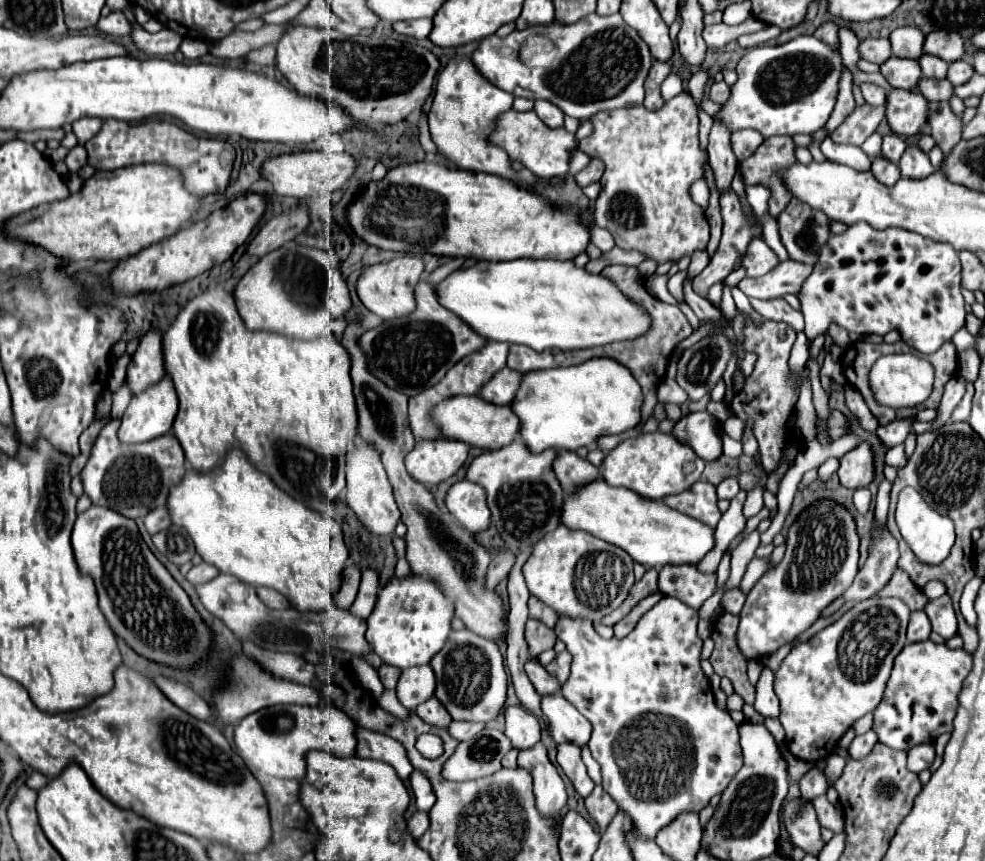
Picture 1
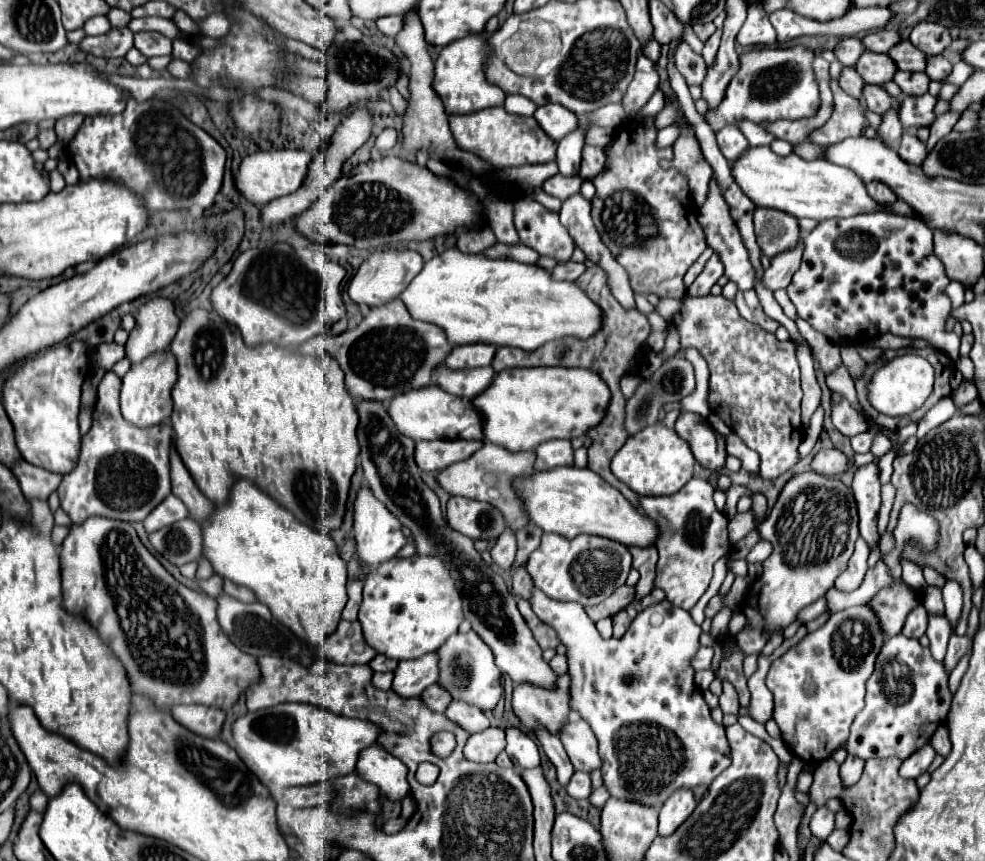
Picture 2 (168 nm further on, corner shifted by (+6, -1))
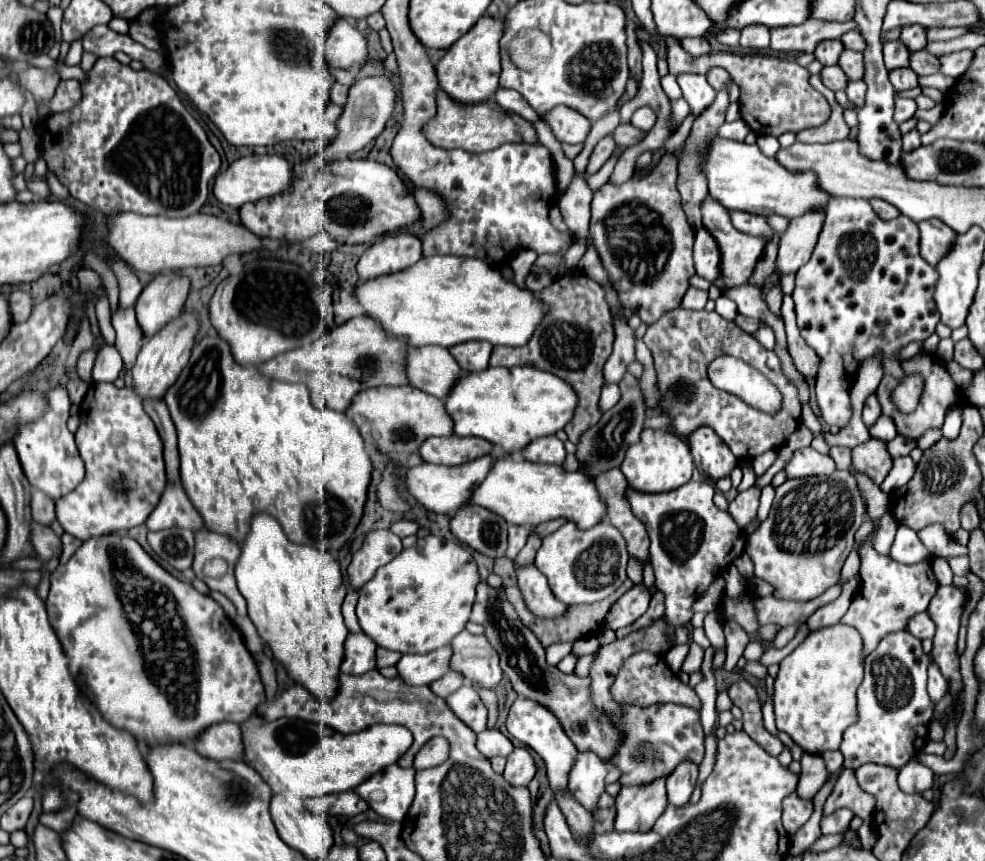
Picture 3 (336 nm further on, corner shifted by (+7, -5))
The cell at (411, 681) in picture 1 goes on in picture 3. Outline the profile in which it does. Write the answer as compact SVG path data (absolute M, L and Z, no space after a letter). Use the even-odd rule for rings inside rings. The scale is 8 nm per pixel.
M450 646L432 650L430 654L406 654L396 664L398 676L408 686L430 686L450 668Z

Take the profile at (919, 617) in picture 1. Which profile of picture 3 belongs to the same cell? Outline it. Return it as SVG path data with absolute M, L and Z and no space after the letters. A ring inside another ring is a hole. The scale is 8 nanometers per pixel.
M922 612L922 614L914 616L914 618L910 618L906 630L908 630L912 636L916 636L916 638L926 640L926 638L932 638L932 636L934 636L936 626L934 626L934 622L928 618L928 614Z

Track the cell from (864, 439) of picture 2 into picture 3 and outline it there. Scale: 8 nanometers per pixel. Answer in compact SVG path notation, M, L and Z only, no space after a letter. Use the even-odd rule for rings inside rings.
M834 446L834 448L830 450L830 456L834 458L838 470L850 470L850 464L852 464L852 448Z

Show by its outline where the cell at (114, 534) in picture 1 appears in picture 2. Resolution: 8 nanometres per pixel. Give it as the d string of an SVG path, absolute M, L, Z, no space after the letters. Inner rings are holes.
M89 518L83 524L73 524L61 546L59 560L63 606L67 606L71 614L83 614L83 618L95 626L99 638L111 646L111 652L115 652L115 658L123 664L131 690L147 694L155 706L169 710L175 704L201 704L229 710L247 686L259 678L257 658L243 654L227 634L223 634L217 622L217 600L177 582L141 544L131 524L109 518ZM121 602L127 606L125 614L121 614Z

